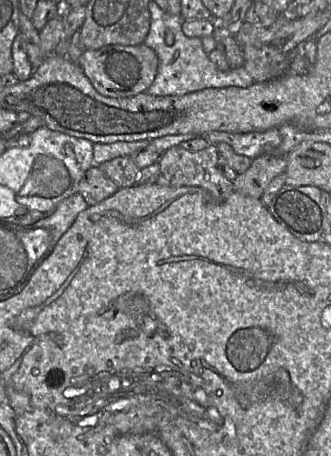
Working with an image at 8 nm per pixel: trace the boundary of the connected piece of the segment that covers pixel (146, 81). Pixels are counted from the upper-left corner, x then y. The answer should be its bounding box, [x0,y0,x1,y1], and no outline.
[78,45,159,98]

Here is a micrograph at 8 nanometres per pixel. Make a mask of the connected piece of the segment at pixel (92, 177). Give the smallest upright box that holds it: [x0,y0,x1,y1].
[78,166,120,206]

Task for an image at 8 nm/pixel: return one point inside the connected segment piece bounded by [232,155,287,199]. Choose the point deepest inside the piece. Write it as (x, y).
(263, 169)

